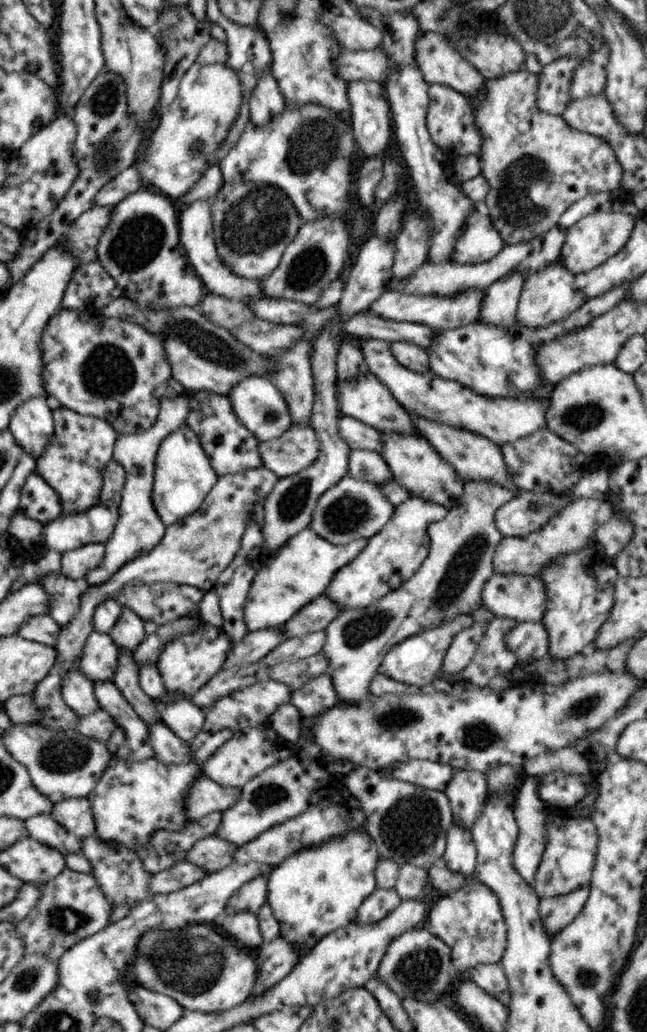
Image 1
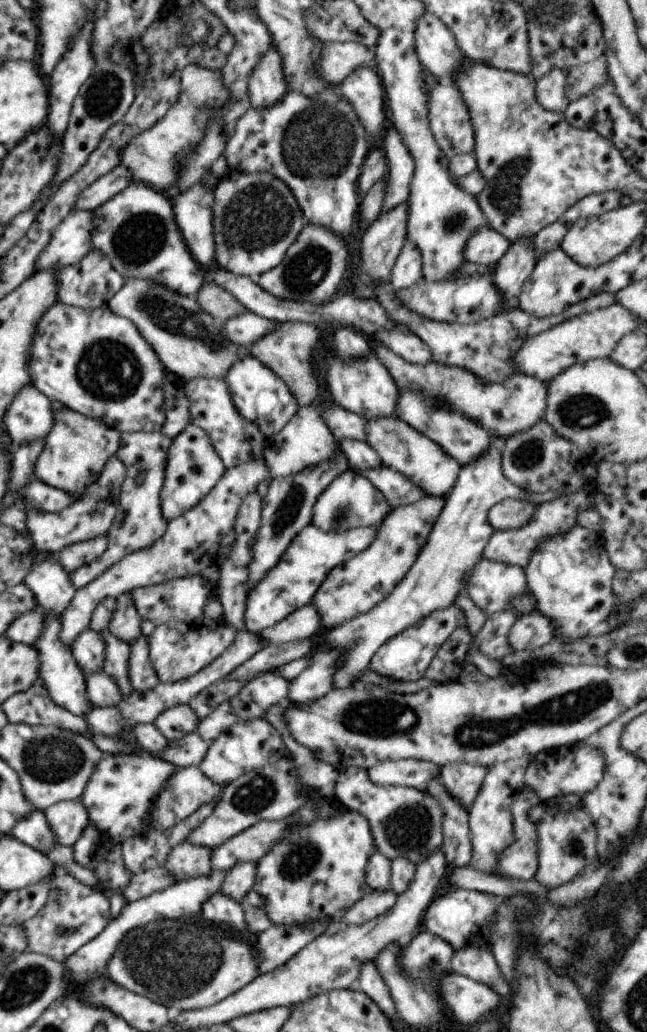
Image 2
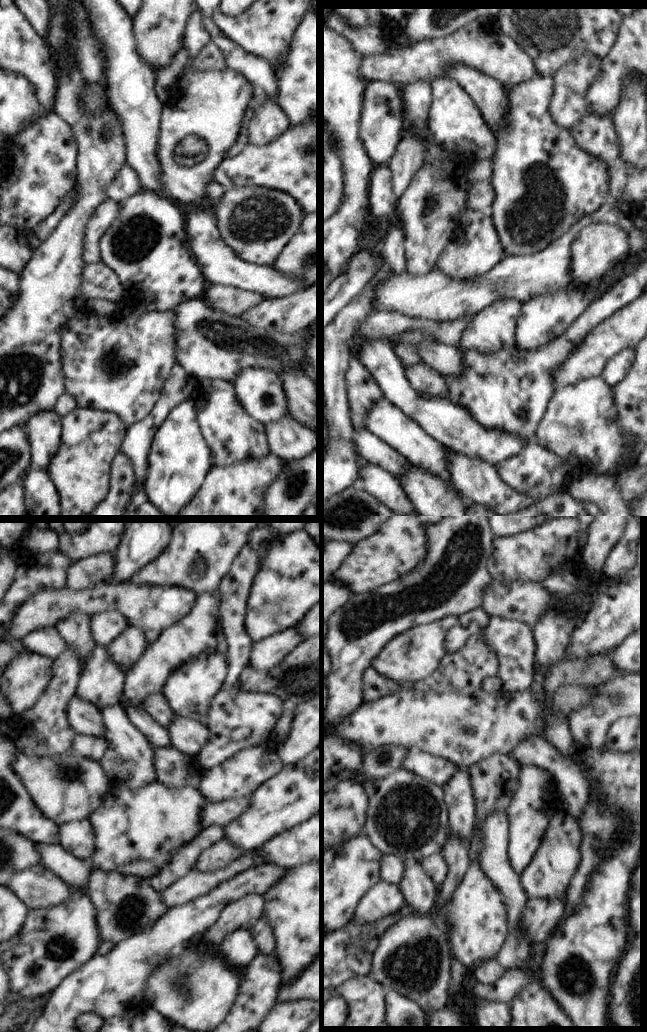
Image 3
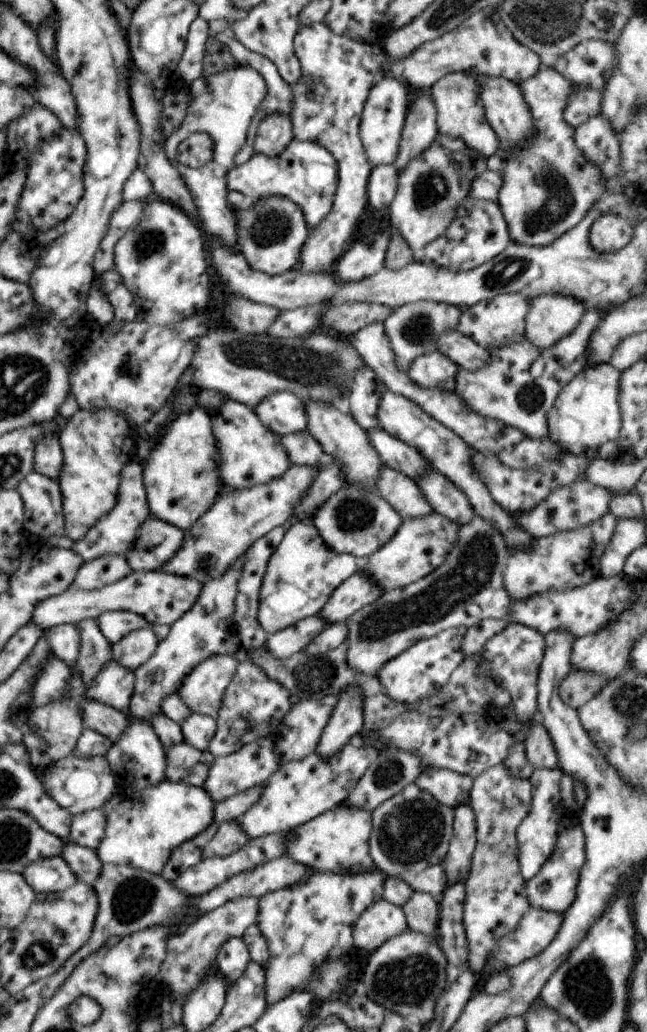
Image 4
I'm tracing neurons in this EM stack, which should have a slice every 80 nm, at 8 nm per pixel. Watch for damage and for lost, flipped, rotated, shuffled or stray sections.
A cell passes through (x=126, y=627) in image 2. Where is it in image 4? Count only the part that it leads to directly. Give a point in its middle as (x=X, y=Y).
(x=136, y=648)

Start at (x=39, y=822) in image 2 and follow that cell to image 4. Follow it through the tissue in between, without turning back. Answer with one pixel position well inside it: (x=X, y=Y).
(x=85, y=862)

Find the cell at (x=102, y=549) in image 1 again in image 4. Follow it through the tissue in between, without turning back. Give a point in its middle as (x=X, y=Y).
(x=96, y=574)

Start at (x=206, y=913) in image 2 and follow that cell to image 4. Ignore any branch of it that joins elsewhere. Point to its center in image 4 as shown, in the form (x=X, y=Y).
(x=233, y=960)

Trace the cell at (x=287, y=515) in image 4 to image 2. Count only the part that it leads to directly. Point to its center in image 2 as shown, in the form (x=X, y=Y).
(x=200, y=540)

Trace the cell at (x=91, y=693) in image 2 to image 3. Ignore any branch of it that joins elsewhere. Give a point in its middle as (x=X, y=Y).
(x=130, y=763)

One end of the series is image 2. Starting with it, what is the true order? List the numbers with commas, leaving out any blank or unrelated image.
2, 1, 3, 4

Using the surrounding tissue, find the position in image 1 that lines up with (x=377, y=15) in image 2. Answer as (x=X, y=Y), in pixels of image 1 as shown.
(x=375, y=18)

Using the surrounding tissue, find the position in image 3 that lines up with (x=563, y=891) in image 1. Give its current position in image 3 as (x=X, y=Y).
(x=554, y=884)

